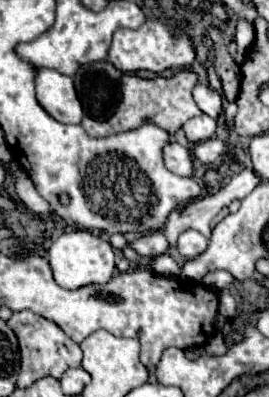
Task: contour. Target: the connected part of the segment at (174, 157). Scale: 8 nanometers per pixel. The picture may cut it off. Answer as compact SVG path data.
M168 143L164 147L164 163L172 173L180 177L194 177L194 157L190 149L178 143Z

